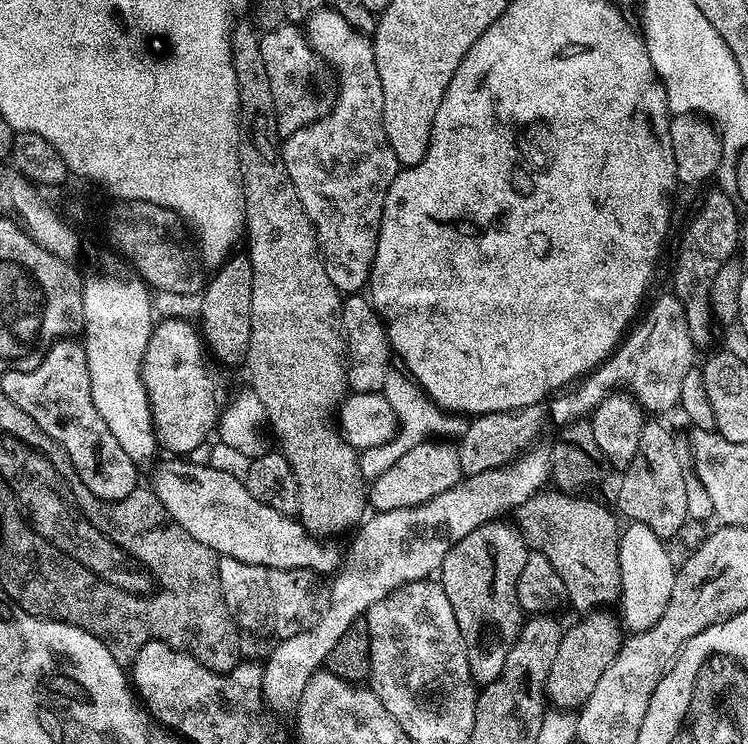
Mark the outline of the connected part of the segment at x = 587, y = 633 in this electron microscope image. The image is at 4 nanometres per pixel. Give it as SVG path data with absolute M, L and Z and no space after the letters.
M592 610L584 616L572 629L565 631L560 637L558 654L554 654L554 666L550 666L546 681L546 696L559 709L576 710L584 705L594 694L594 686L598 686L598 678L606 674L606 666L618 654L622 643L622 624L608 610Z

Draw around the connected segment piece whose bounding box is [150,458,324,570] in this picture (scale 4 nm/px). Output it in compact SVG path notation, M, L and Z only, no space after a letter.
M173 459L173 464L160 464L156 468L156 473L152 476L150 487L156 496L164 504L164 509L170 514L170 518L174 522L178 522L178 526L182 526L182 530L186 530L186 534L190 534L190 538L198 538L198 542L202 542L202 546L210 546L210 550L214 550L217 557L229 556L230 558L238 558L238 562L246 562L247 564L260 564L263 568L311 568L319 569L319 564L324 560L324 548L317 537L309 534L307 530L300 524L299 519L293 518L291 515L274 510L270 506L266 506L262 502L258 502L258 498L254 498L254 494L250 494L250 490L244 485L243 479L239 475L235 476L232 472L227 472L224 468L214 468L209 464L194 464L185 462L183 459Z

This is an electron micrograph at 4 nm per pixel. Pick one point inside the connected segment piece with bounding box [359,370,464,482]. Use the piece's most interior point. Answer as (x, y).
(419, 418)

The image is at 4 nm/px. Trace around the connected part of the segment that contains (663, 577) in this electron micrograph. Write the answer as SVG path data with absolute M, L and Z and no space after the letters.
M629 523L620 533L620 599L618 601L619 619L623 627L629 633L650 630L658 618L666 610L666 602L670 602L670 590L674 590L674 578L676 577L677 565L672 564L672 556L667 552L665 541L661 540L650 526Z

